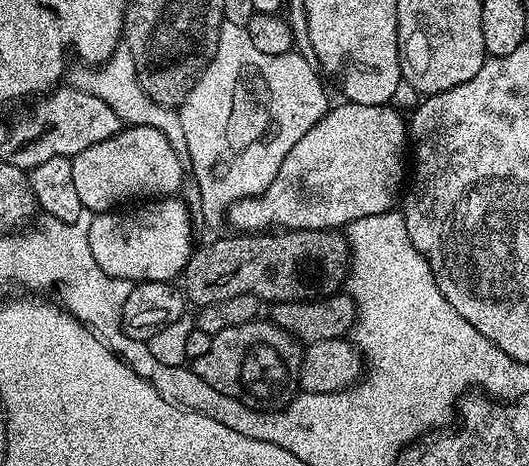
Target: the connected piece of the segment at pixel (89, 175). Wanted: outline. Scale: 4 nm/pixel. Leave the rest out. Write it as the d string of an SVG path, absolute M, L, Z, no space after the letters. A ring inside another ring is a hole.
M124 126L109 141L97 141L97 145L89 145L89 149L77 153L71 164L81 205L91 213L114 211L136 201L178 196L179 186L185 180L169 141L161 131L149 127Z

